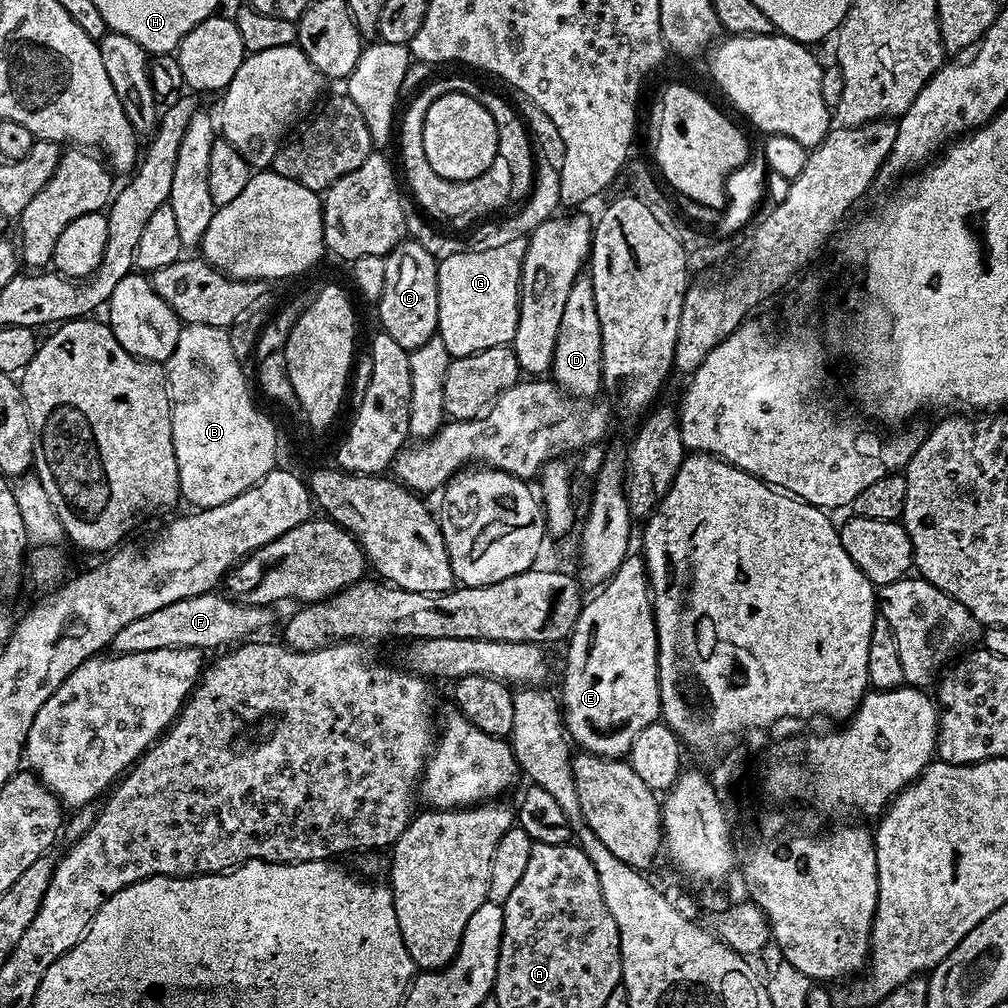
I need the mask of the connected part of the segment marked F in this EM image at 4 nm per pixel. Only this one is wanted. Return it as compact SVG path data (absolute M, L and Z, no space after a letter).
M211 591L202 596L170 602L170 606L162 606L162 610L154 610L154 614L138 618L130 622L130 626L122 626L122 630L118 630L112 639L111 651L116 654L142 654L146 650L163 648L223 649L247 641L251 632L267 626L270 613L267 607L244 607L227 595L216 595L215 591Z

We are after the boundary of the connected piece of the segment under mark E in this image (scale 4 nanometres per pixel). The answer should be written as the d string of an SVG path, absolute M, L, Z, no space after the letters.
M628 555L608 583L597 592L600 593L589 604L587 601L581 607L578 622L566 641L568 657L564 660L562 715L571 743L577 749L589 752L592 756L605 756L607 760L619 760L627 757L640 731L661 719L658 638L656 620L652 617L648 569L644 566L643 555Z

